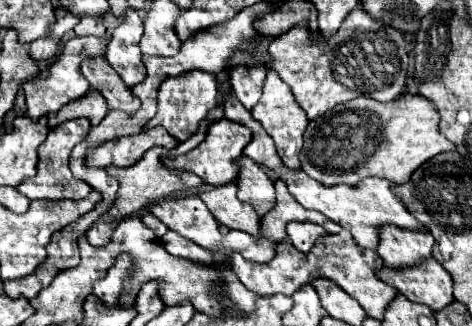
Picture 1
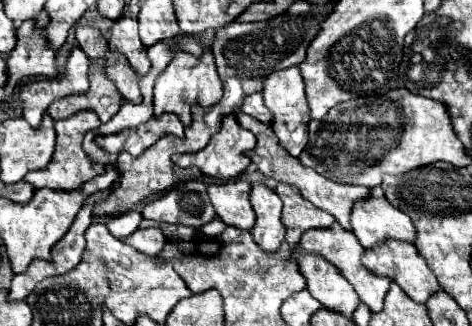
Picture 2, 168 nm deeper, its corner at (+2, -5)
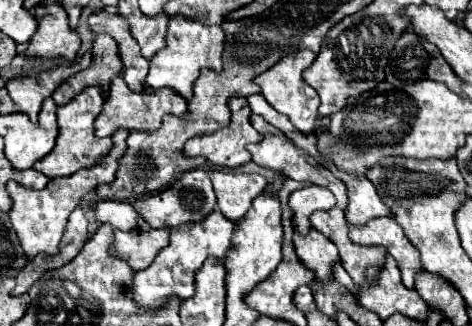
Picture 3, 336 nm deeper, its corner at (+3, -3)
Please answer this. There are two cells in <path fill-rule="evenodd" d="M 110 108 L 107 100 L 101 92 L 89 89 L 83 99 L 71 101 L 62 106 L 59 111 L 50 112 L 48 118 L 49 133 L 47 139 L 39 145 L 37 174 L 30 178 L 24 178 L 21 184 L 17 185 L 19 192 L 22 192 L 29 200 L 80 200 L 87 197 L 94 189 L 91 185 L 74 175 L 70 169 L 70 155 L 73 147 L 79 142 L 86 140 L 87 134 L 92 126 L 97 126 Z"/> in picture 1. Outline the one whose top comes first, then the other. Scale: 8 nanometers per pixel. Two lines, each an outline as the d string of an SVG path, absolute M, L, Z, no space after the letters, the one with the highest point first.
M89 89L89 93L83 99L71 101L62 106L59 111L50 112L46 117L49 129L56 128L59 124L75 118L88 118L92 126L97 126L109 111L109 105L103 94L98 90Z
M75 118L59 124L56 128L50 129L47 139L39 145L37 174L30 178L24 178L21 184L17 185L19 192L22 192L29 200L80 200L87 197L94 189L91 185L74 175L70 169L70 155L73 147L79 142L86 140L91 130L91 121L88 118Z

